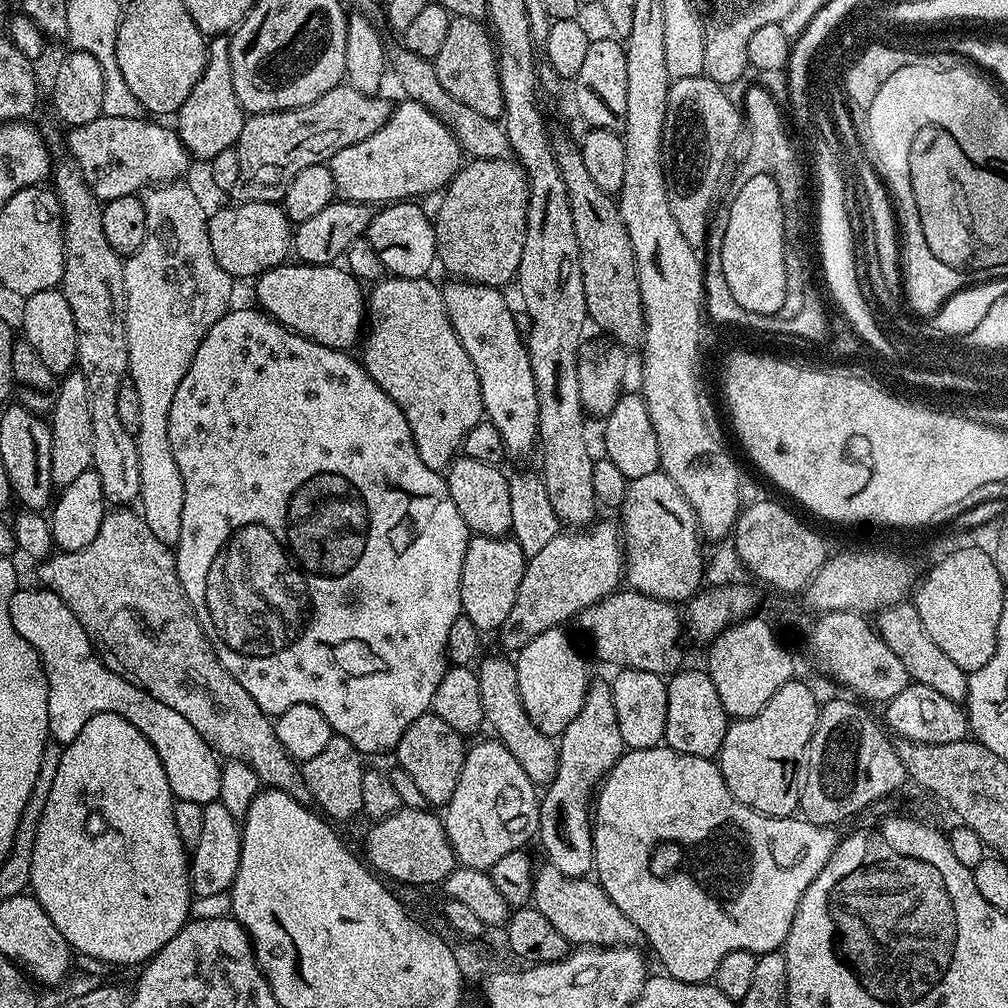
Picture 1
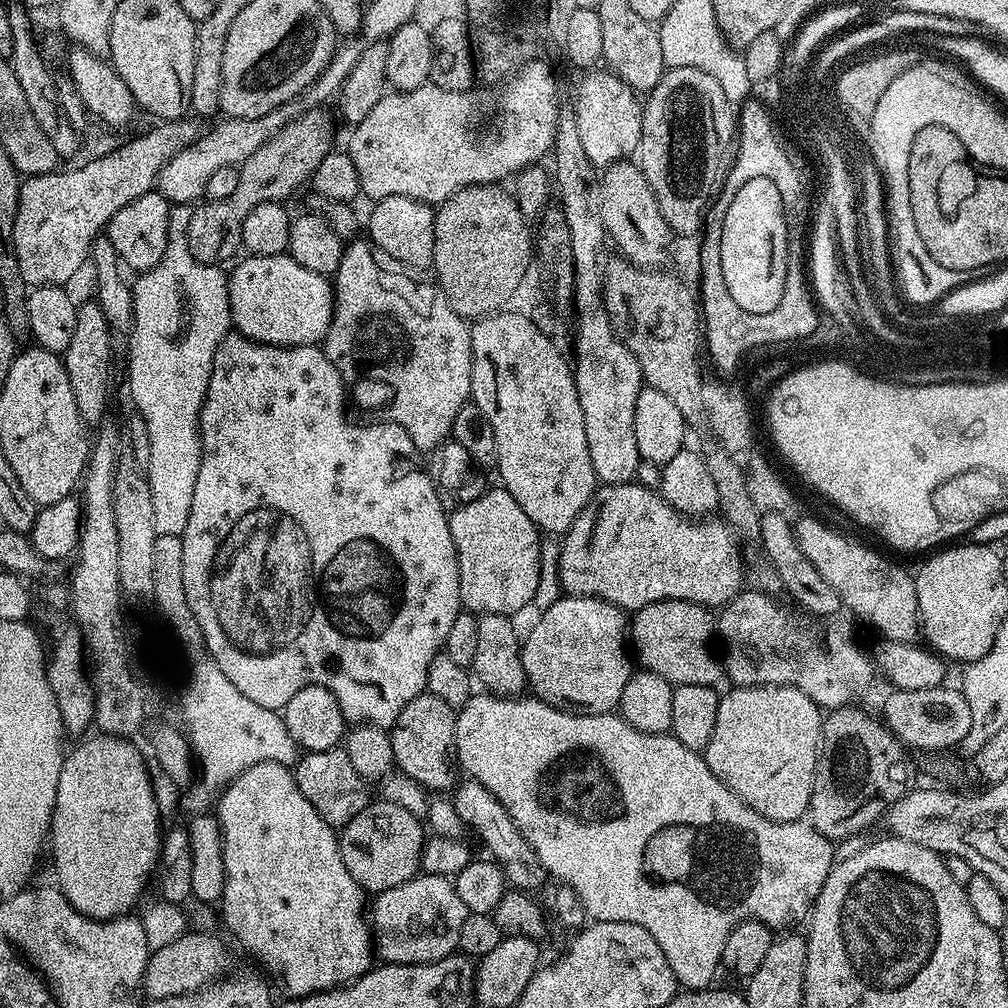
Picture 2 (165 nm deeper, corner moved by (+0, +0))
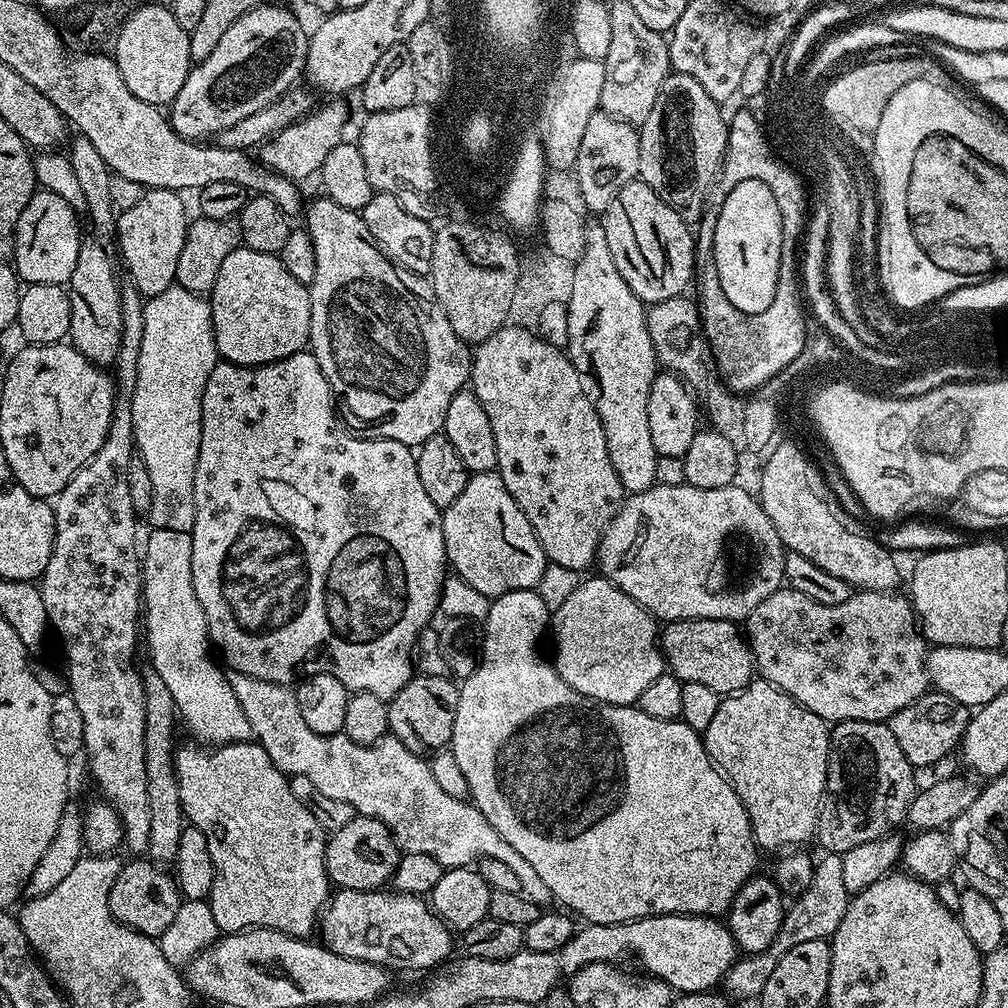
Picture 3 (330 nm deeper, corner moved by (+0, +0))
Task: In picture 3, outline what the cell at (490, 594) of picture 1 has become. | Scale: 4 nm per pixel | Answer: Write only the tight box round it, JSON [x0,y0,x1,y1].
[442,470,550,598]

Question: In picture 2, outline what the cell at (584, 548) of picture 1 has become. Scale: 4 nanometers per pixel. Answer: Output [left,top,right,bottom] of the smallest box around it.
[559,482,746,610]

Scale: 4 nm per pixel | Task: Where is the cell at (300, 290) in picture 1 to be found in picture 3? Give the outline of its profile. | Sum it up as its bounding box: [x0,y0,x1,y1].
[210,246,310,368]

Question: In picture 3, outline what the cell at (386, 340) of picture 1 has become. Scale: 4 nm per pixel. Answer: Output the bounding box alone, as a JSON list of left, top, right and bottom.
[306,198,473,446]

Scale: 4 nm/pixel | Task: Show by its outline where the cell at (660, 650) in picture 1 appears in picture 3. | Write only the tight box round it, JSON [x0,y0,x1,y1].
[658,620,754,698]

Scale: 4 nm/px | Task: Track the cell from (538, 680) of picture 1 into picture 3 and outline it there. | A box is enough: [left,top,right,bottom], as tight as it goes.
[550,579,666,706]

